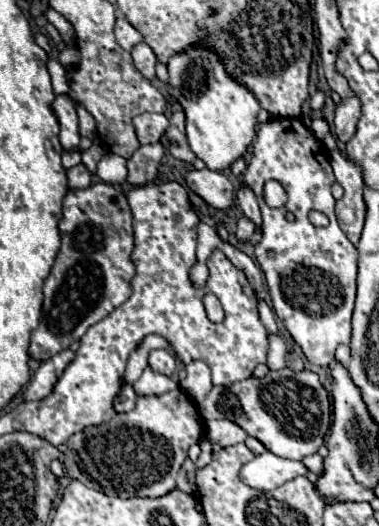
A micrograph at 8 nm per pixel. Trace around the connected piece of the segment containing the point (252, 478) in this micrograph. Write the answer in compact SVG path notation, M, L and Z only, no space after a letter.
M271 451L257 455L253 461L243 465L241 477L247 485L259 491L271 491L297 475L305 475L307 467L301 461L289 461L283 457L273 455Z

